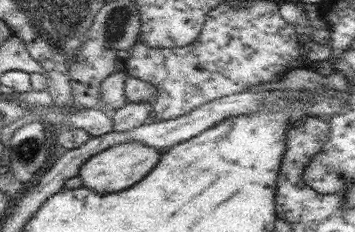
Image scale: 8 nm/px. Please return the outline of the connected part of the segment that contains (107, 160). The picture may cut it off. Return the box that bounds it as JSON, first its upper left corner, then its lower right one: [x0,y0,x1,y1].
[79,142,163,194]

